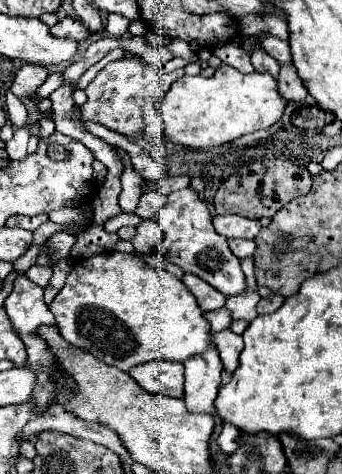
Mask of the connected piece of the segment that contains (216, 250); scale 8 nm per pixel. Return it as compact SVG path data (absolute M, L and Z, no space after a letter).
M191 187L169 193L167 205L159 211L155 219L165 233L163 243L157 247L157 253L161 253L165 261L181 267L185 273L193 273L201 277L217 291L221 291L225 297L241 295L245 291L247 283L245 283L245 273L241 269L241 259L229 249L227 237L215 231L213 215L207 203L201 201Z

